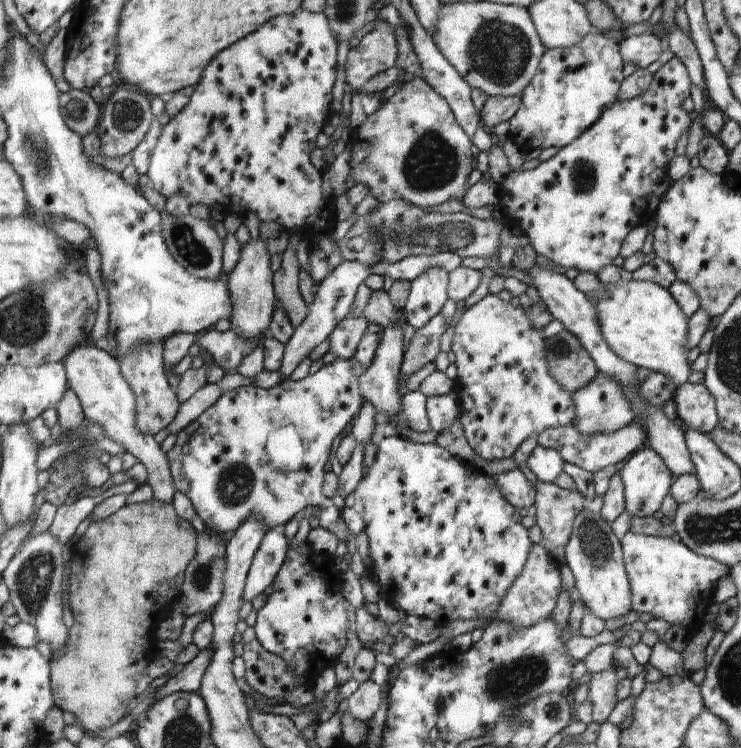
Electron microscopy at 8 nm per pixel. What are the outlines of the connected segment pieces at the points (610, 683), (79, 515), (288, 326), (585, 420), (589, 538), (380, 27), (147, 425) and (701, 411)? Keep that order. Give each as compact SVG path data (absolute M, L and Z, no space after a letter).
M604 670L589 674L585 679L588 682L588 700L592 702L593 722L599 725L606 722L612 708L616 706L616 670Z
M76 497L67 505L58 508L55 521L49 528L49 532L52 532L62 544L67 544L67 542L70 542L76 536L80 524L92 512L96 511L99 504L100 501L94 498Z
M359 261L342 262L335 272L332 272L326 279L319 284L318 292L314 295L314 302L309 305L308 316L301 326L294 329L294 326L288 319L288 314L284 308L277 302L273 321L270 324L269 332L271 336L285 345L285 358L282 360L282 367L278 370L284 379L289 379L292 372L299 364L308 357L314 348L330 337L334 328L350 313L350 306L356 298L356 292L360 284L370 276L370 267L368 264Z
M598 372L594 380L590 380L584 388L576 390L573 396L574 410L578 412L578 420L574 422L574 427L577 427L584 436L592 436L598 432L616 432L636 421L628 392L624 390L622 384L616 383L606 374Z
M585 509L574 518L565 558L566 566L575 579L575 589L594 616L608 621L610 618L622 618L630 612L632 586L628 586L628 578L624 572L620 542L618 538L614 538L612 528L604 520L604 516L600 516L600 512Z
M377 19L373 30L348 54L346 83L354 90L360 90L368 80L396 65L398 42L393 28L388 25L388 22Z
M164 340L154 342L146 348L142 348L138 354L130 354L128 358L124 358L122 369L124 376L130 380L132 390L136 390L138 396L138 428L144 434L158 434L174 422L174 418L178 416L178 410L182 406L178 394L172 390L170 386L170 372L166 363L166 344Z
M682 384L677 386L673 396L680 424L692 430L710 433L720 424L717 414L717 400L702 384Z

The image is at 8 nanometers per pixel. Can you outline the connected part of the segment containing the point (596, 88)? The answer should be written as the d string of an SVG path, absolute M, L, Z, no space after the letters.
M594 30L580 44L574 44L570 48L546 49L545 56L541 60L540 70L533 78L533 82L523 91L521 96L521 108L510 122L509 143L514 148L546 149L549 147L562 149L578 136L584 135L592 124L600 120L604 112L617 103L618 92L624 80L622 74L622 54L618 52L618 44L612 42L606 35Z

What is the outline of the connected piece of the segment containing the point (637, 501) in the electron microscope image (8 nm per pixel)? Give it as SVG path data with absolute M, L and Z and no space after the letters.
M650 448L631 455L620 469L620 477L625 485L625 512L630 516L654 517L669 495L675 477L658 452Z

